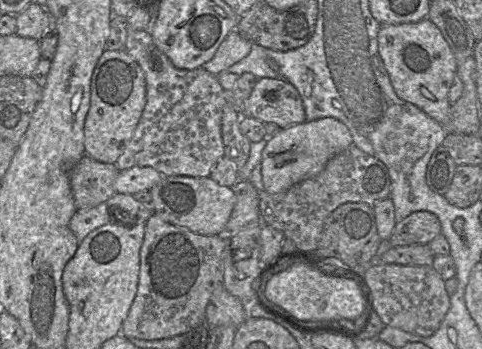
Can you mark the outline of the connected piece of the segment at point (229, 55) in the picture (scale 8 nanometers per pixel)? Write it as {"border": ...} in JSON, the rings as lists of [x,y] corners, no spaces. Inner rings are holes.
{"border":[[[232,31],[222,41],[213,58],[204,63],[202,67],[209,73],[218,76],[246,57],[252,49],[252,44],[238,31]]]}

